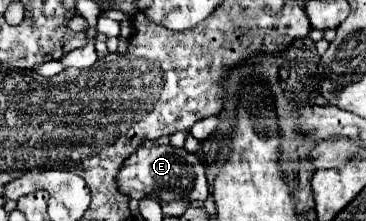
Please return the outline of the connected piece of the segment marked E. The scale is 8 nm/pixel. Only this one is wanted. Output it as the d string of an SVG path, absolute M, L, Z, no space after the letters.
M154 140L150 148L140 146L134 154L130 154L124 160L122 170L118 174L118 188L120 188L120 192L124 192L136 200L154 192L156 196L160 196L162 204L170 204L176 200L182 200L188 204L200 204L210 194L208 180L206 180L206 168L198 160L198 156L194 156L186 148L176 148L176 146L160 142L160 140Z

